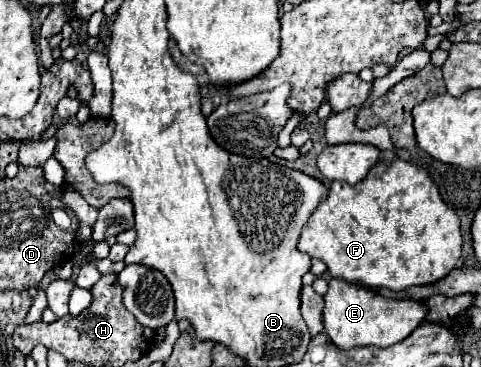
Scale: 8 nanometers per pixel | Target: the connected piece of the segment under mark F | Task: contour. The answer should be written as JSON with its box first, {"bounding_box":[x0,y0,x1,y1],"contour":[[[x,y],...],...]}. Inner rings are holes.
{"bounding_box":[298,159,462,291],"contour":[[[394,159],[378,161],[368,171],[364,181],[356,185],[334,181],[326,199],[322,199],[320,207],[316,207],[310,215],[300,235],[298,249],[314,259],[324,261],[330,275],[336,279],[360,283],[366,287],[402,291],[412,285],[434,283],[448,275],[462,255],[462,233],[458,215],[442,201],[432,175],[412,163]]]}

